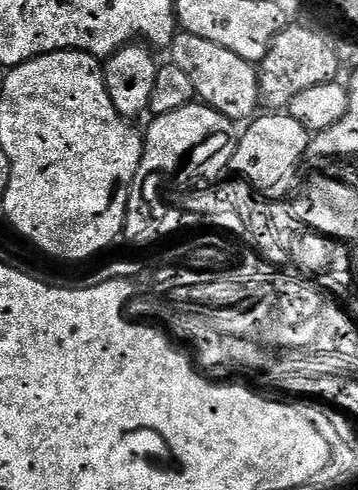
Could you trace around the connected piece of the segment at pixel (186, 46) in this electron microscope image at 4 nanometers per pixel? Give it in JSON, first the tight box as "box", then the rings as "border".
{"box":[168,31,260,123],"border":[[[185,31],[174,34],[174,42],[168,47],[169,53],[172,64],[187,73],[195,98],[201,104],[210,105],[235,123],[249,122],[259,112],[260,85],[255,62],[240,59],[236,51],[228,51],[228,47],[220,47],[220,43],[211,43],[208,39],[200,39],[200,35]]]}

